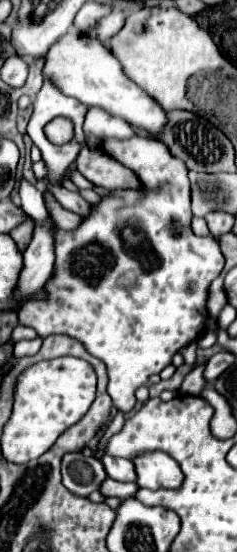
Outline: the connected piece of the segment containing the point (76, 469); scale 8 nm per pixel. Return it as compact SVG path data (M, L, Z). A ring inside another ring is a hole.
M67 452L61 458L63 486L77 496L87 496L99 490L101 482L107 478L103 464L93 456L83 456L81 452Z

